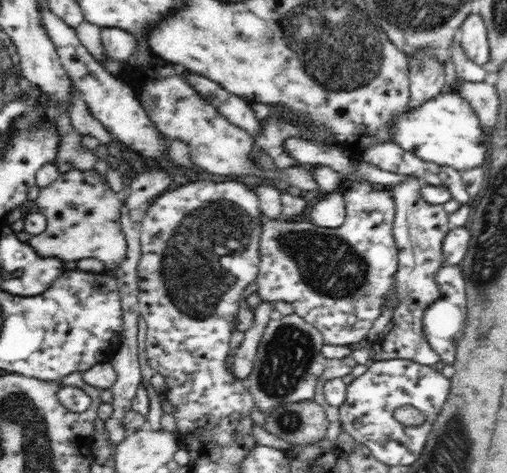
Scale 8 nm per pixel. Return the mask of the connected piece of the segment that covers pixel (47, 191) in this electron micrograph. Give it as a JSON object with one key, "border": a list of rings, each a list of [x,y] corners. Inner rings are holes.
{"border":[[[71,168],[60,174],[54,182],[40,189],[34,206],[47,220],[46,230],[31,235],[28,240],[40,257],[56,257],[64,262],[97,258],[103,262],[106,272],[122,264],[127,250],[121,225],[123,198],[114,193],[95,170]]]}

